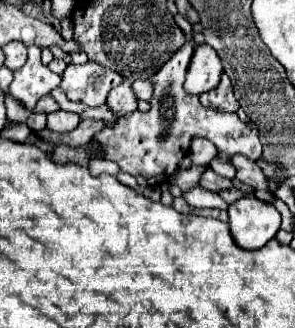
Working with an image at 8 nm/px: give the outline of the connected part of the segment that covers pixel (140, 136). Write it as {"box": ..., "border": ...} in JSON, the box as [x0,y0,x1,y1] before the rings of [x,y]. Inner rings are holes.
{"box":[88,40,262,188],"border":[[[186,40],[182,50],[176,50],[174,58],[170,58],[170,62],[166,62],[166,66],[162,66],[162,70],[158,70],[154,78],[150,78],[154,88],[154,94],[150,98],[150,110],[136,110],[126,118],[120,118],[114,126],[106,126],[92,138],[88,146],[90,152],[98,146],[102,150],[102,158],[116,162],[122,172],[132,174],[138,180],[140,188],[168,182],[170,176],[176,172],[178,162],[186,156],[190,140],[196,136],[210,140],[218,148],[220,162],[230,162],[230,158],[236,154],[258,160],[262,154],[262,144],[254,124],[242,124],[236,114],[224,114],[214,108],[204,108],[198,98],[188,98],[182,86],[192,54],[194,42]]]}

